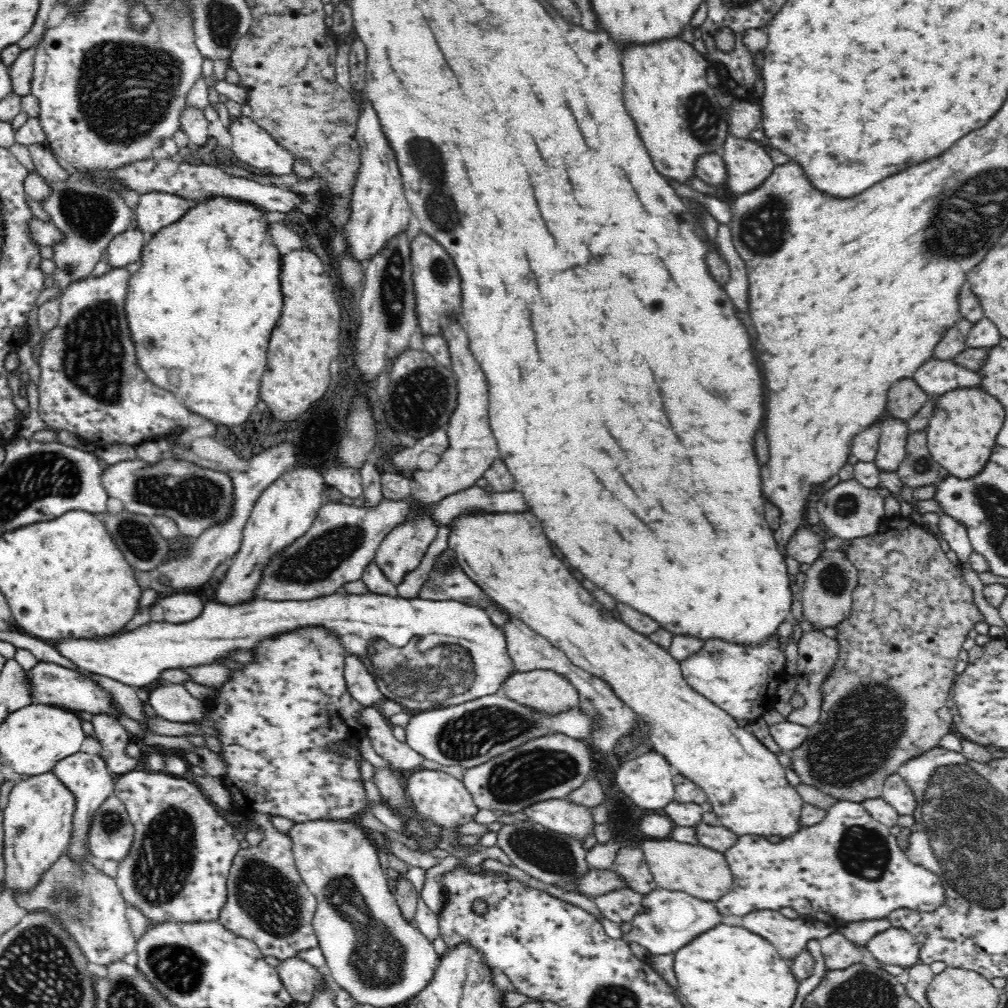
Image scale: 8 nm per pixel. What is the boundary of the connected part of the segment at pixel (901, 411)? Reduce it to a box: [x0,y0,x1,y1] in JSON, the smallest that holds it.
[886,378,929,421]

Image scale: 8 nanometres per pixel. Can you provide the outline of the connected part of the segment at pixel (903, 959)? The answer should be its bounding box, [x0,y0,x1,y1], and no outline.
[866,928,920,968]

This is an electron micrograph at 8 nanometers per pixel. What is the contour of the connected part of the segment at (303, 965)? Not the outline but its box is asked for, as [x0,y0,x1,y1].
[275,957,331,1006]

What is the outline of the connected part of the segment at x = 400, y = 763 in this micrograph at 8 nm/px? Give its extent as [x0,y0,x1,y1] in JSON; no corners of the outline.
[357,707,424,774]

